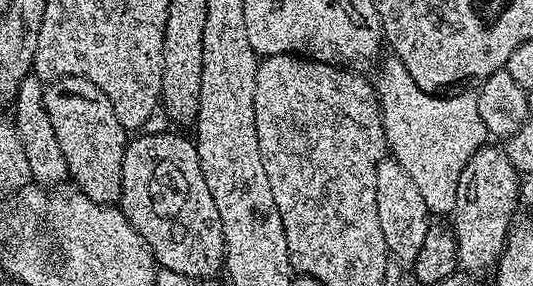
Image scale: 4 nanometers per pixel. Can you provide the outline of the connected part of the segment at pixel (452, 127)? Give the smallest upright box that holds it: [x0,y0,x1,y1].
[375,55,487,214]

